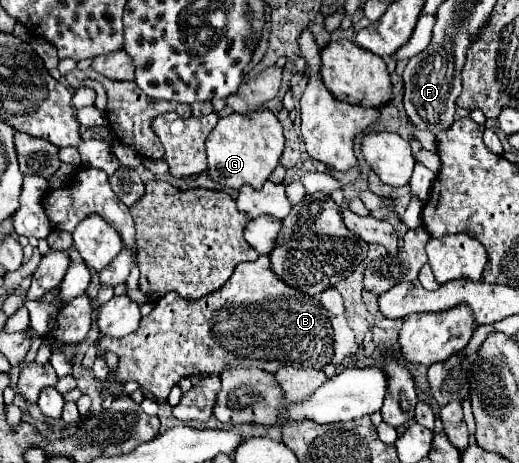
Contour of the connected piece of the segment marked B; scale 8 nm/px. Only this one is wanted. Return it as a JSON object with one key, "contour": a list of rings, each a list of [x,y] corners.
{"contour":[[[261,255],[253,263],[239,263],[235,273],[221,289],[201,299],[185,299],[177,293],[167,293],[163,299],[157,301],[157,307],[153,307],[153,311],[145,319],[141,319],[135,333],[121,339],[101,337],[97,341],[97,355],[103,355],[107,351],[115,353],[119,357],[117,381],[137,381],[155,399],[167,401],[171,387],[175,387],[183,377],[219,375],[229,363],[259,367],[267,373],[275,373],[279,367],[285,365],[323,369],[331,363],[333,357],[331,335],[333,327],[325,307],[317,299],[295,291],[285,283],[281,285],[281,281],[269,269],[269,257]]]}

